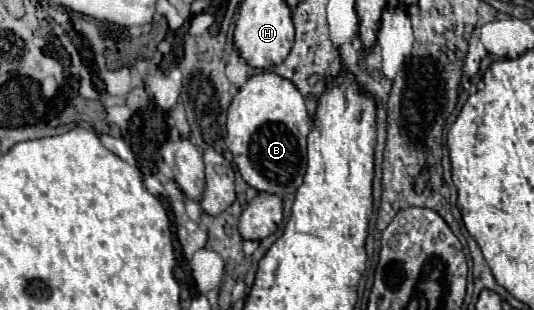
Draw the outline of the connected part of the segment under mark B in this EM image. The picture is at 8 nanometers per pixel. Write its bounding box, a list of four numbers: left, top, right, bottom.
[225,71,311,197]

